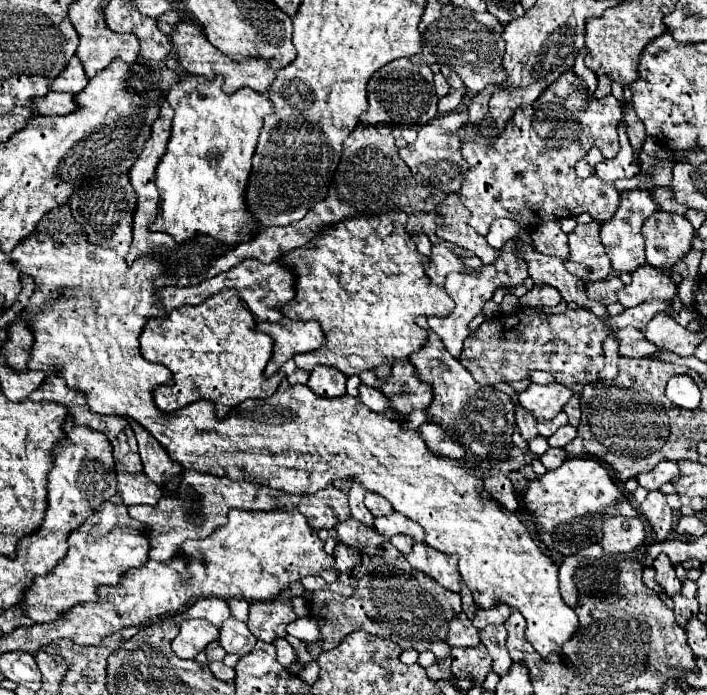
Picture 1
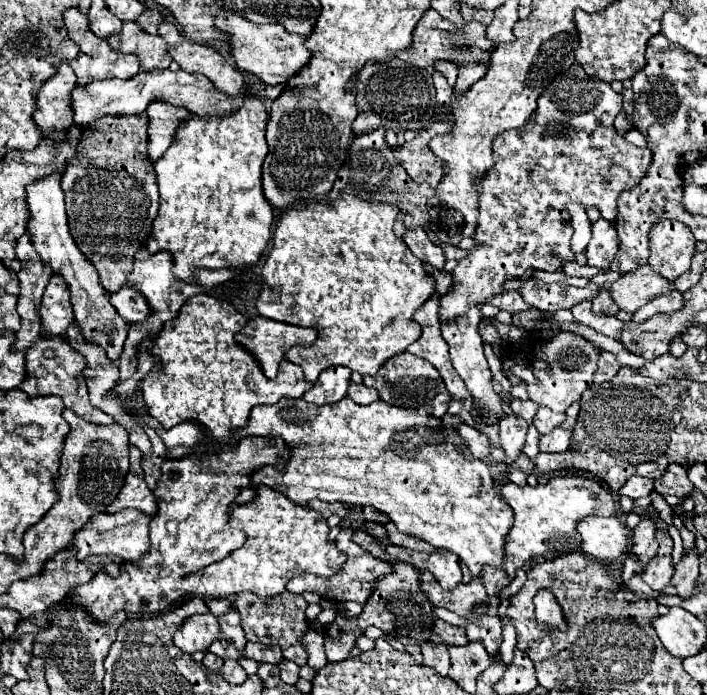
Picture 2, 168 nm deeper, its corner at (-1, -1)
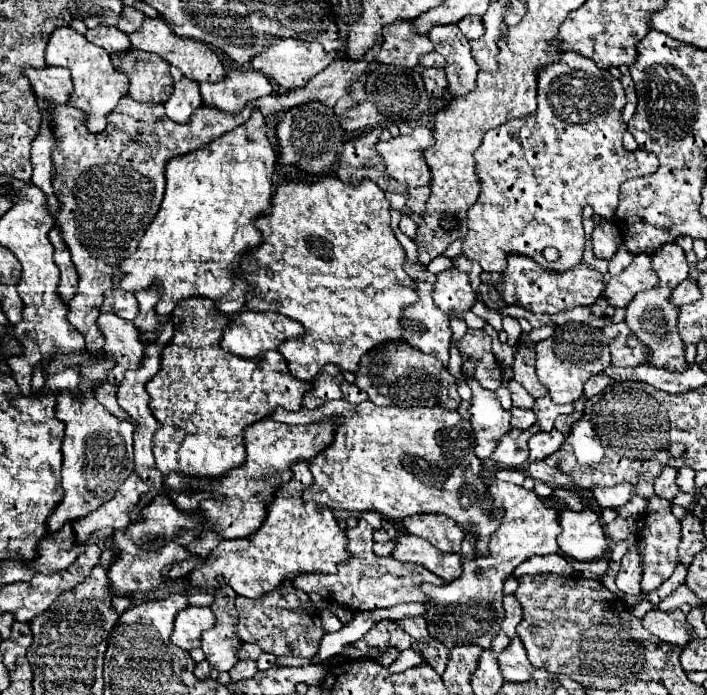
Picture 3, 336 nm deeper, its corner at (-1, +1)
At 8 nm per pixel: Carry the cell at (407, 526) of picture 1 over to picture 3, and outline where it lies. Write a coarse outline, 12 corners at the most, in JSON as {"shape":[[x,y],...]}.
{"shape":[[446,515],[406,517],[410,535],[460,553],[464,531]]}

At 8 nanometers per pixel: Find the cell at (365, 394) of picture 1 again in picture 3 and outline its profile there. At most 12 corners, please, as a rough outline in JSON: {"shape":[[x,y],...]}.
{"shape":[[342,383],[344,399],[350,403],[366,401],[362,393],[354,383]]}

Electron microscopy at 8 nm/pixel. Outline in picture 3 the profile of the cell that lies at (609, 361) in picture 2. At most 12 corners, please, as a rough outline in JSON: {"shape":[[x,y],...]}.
{"shape":[[606,373],[584,383],[584,399],[602,393],[612,379]]}

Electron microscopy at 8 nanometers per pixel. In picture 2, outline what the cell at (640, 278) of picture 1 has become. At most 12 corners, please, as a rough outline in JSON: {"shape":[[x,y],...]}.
{"shape":[[644,265],[612,283],[620,309],[670,293],[670,281]]}

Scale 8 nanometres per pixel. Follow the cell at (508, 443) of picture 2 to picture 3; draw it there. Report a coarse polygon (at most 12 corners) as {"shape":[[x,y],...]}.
{"shape":[[512,407],[512,427],[536,423],[532,409]]}

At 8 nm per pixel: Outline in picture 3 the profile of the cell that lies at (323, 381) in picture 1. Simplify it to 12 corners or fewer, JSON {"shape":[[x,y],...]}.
{"shape":[[326,365],[304,395],[306,409],[342,399],[344,377],[336,365]]}

